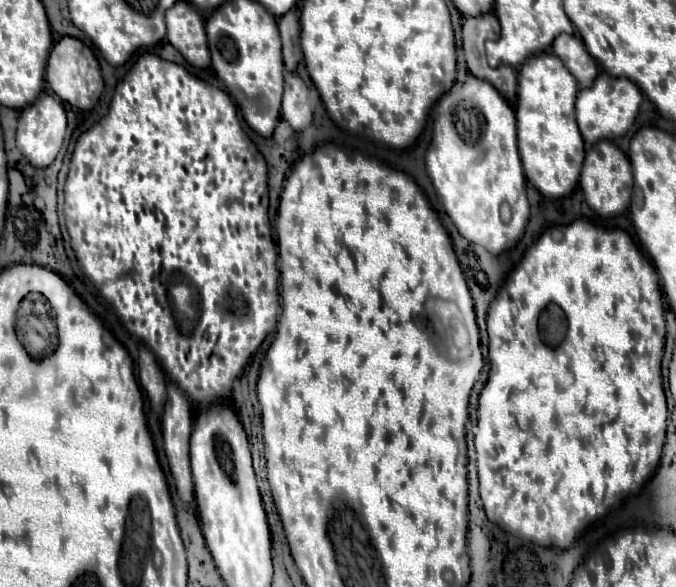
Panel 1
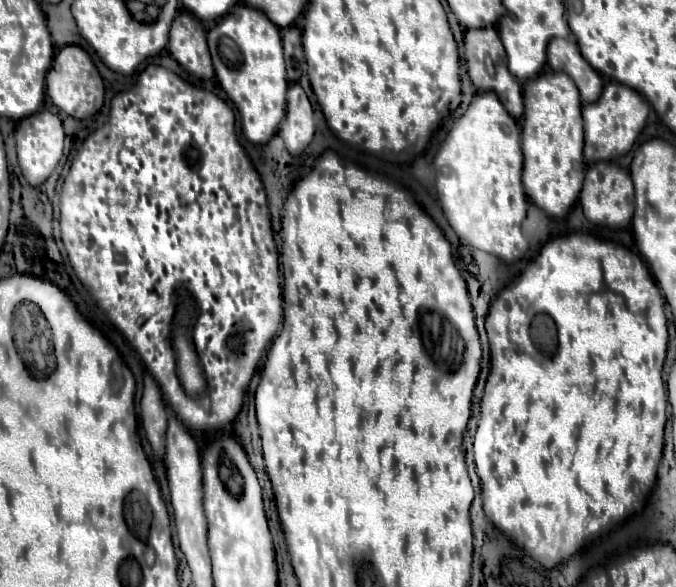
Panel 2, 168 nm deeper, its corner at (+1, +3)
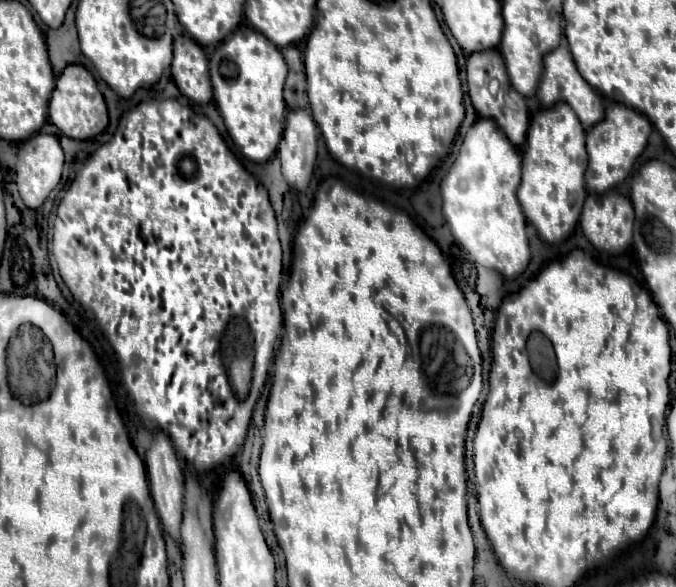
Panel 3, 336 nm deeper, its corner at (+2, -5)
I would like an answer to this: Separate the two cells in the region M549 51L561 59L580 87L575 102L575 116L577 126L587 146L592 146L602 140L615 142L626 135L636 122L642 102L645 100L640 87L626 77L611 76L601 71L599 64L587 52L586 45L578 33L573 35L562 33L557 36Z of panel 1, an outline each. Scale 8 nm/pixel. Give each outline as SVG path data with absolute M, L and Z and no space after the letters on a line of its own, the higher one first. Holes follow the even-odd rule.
M562 33L557 36L549 51L567 66L580 88L591 87L601 72L599 64L589 55L578 33L573 35Z
M601 71L591 87L580 88L575 102L577 126L587 146L592 146L602 140L615 142L626 135L636 122L644 100L645 96L640 87L632 83L632 80L611 76Z

